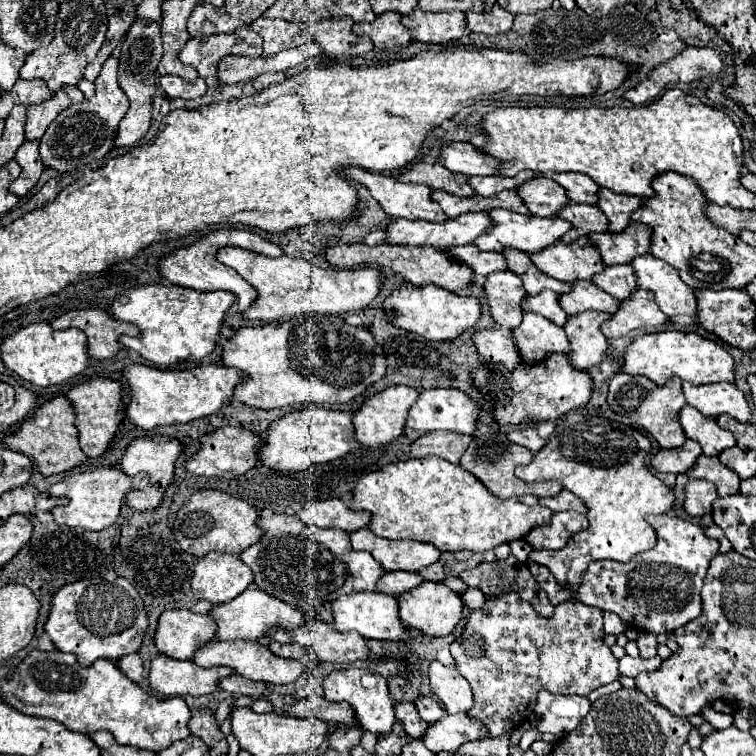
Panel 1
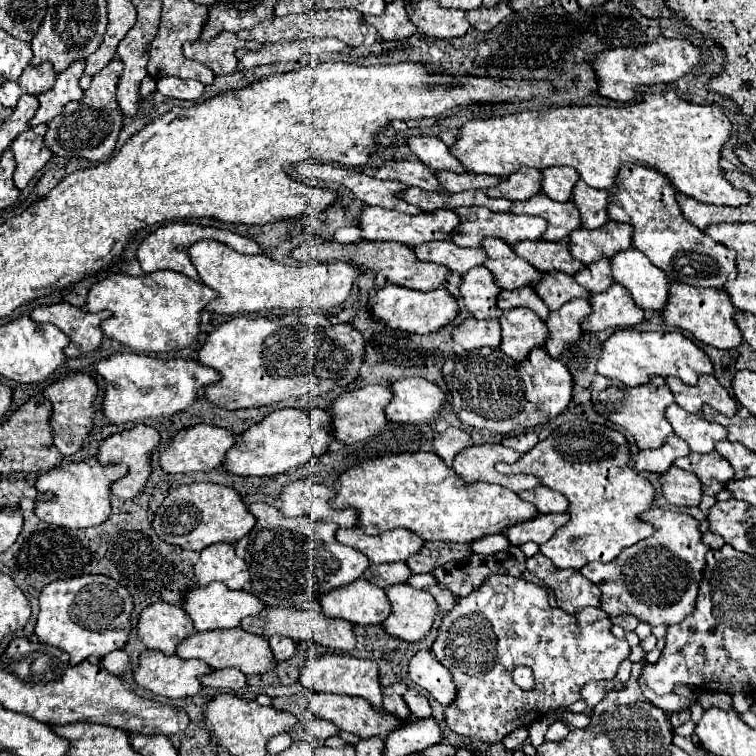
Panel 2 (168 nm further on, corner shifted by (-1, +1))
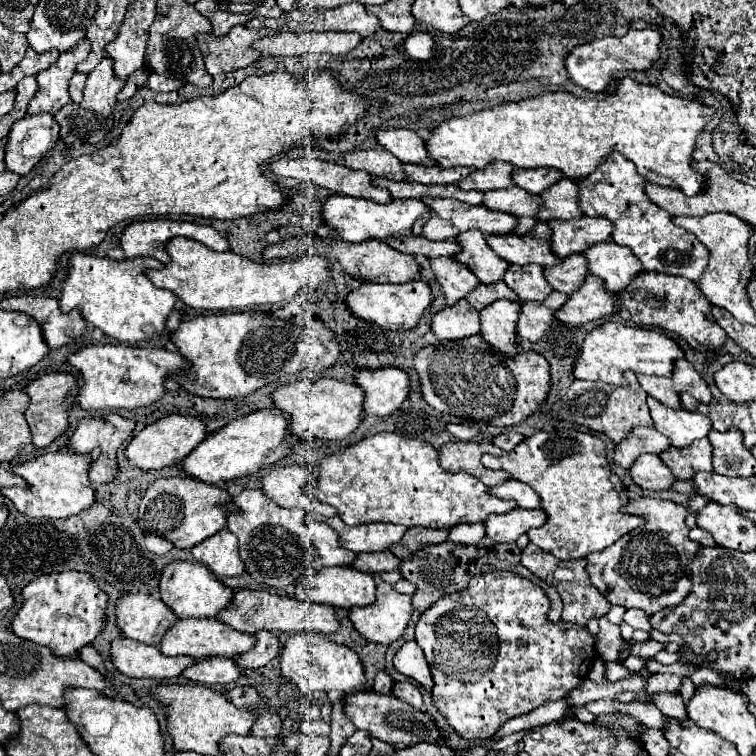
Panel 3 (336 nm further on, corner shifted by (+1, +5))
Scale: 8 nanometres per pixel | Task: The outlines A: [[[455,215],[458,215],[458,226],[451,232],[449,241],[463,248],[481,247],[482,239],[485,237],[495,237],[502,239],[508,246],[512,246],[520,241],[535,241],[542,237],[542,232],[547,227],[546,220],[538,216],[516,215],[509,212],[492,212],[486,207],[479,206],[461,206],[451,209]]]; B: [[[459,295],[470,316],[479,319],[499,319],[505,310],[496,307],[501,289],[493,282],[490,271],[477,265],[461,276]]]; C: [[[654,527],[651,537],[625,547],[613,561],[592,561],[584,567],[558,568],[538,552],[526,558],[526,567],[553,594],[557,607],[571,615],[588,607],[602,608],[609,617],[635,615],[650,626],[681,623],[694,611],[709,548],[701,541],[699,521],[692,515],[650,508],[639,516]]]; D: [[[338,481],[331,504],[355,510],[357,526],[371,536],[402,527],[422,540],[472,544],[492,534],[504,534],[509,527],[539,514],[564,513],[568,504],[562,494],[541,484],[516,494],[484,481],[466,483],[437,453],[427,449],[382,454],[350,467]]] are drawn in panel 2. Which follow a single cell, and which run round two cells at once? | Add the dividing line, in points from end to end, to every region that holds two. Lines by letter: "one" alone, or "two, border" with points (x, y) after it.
A: one
B: one
C: two, border (579, 569), (581, 574), (598, 587), (601, 607)
D: two, border (518, 494), (520, 498), (530, 502), (539, 513)

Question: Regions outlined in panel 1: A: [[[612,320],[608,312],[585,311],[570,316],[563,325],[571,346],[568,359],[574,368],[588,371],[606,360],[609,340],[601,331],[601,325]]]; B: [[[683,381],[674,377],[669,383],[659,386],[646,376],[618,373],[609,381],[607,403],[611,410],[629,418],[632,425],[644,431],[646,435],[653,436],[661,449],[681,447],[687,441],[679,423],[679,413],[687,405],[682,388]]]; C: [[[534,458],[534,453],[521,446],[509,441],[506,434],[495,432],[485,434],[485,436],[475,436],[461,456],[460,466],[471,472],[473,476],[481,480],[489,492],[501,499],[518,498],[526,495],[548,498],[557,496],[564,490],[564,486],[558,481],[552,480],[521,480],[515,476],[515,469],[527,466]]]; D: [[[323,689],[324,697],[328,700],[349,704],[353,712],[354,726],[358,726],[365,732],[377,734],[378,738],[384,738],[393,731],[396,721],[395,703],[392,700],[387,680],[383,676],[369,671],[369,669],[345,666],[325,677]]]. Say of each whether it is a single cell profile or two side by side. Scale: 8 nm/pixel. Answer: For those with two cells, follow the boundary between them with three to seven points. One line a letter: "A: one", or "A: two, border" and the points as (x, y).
A: one
B: one
C: one
D: one

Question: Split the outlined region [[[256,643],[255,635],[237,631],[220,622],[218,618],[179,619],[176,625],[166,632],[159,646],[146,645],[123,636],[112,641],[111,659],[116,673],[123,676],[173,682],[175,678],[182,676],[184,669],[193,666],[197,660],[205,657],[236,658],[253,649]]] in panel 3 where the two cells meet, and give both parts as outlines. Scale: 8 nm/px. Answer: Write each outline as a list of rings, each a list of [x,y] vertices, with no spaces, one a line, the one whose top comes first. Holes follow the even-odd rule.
[[[218,618],[212,619],[179,619],[179,621],[166,632],[159,650],[164,655],[176,656],[186,655],[200,660],[205,657],[228,657],[236,658],[243,653],[253,649],[257,643],[255,635],[249,635],[229,627]]]
[[[123,636],[111,644],[111,659],[116,673],[131,678],[173,682],[182,676],[184,669],[197,662],[186,655],[164,655],[159,646],[146,645]]]

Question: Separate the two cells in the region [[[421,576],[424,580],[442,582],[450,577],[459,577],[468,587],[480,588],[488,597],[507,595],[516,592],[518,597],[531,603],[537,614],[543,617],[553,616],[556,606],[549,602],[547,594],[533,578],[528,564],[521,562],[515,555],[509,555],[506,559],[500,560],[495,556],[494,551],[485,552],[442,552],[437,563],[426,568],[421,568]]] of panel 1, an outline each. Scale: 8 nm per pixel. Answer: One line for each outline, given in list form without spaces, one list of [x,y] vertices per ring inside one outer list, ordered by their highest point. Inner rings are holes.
[[[494,551],[485,552],[442,552],[437,563],[421,568],[420,574],[424,580],[442,582],[450,577],[458,577],[465,571],[473,571],[482,563],[493,563],[498,560]]]
[[[509,555],[504,560],[496,560],[493,563],[482,563],[480,567],[473,568],[473,571],[465,571],[458,576],[468,587],[480,588],[488,597],[507,595],[516,592],[518,597],[531,603],[537,614],[543,617],[553,616],[556,606],[549,602],[547,594],[533,578],[528,564],[521,562],[515,555]]]

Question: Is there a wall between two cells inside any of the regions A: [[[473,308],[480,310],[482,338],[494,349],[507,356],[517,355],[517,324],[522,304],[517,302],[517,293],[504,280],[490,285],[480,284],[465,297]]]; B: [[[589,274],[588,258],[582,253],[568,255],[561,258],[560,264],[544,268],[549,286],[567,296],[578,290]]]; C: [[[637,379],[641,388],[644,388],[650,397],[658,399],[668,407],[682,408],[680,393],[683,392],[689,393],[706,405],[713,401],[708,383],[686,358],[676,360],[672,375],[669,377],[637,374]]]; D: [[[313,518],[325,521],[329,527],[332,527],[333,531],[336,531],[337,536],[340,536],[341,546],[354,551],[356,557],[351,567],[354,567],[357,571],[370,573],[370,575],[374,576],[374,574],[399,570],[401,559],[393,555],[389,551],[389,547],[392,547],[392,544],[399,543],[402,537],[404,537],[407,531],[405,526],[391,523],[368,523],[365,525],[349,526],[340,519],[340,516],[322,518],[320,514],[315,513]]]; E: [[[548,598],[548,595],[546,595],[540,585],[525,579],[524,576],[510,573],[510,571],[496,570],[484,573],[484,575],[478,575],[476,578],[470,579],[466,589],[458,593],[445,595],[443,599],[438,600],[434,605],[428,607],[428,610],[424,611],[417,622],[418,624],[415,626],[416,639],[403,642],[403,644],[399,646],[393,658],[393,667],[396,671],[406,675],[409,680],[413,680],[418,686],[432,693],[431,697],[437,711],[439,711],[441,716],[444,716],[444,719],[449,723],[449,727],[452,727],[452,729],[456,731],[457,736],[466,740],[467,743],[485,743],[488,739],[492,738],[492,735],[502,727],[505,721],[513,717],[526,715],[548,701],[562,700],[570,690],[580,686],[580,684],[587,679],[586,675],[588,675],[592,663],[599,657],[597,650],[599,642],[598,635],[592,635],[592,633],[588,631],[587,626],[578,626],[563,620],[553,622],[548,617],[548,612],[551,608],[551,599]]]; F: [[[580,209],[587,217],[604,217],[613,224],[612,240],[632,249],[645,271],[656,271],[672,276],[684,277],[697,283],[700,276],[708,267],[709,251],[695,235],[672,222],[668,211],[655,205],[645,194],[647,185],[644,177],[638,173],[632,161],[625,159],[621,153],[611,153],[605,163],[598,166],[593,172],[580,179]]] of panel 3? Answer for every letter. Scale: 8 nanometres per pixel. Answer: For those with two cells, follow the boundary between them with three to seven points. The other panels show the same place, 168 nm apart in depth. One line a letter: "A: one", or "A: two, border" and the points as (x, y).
A: two, border (516, 301), (508, 298), (499, 298), (480, 310)
B: one
C: one
D: two, border (388, 551), (382, 550), (356, 554)
E: two, border (415, 640), (431, 672), (431, 691)
F: one

